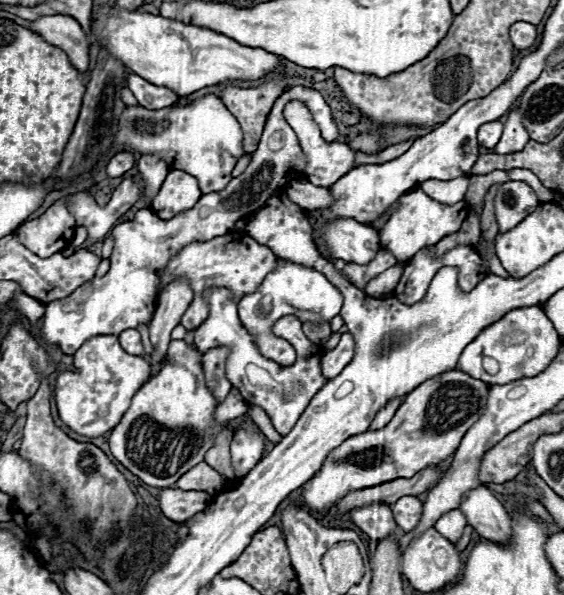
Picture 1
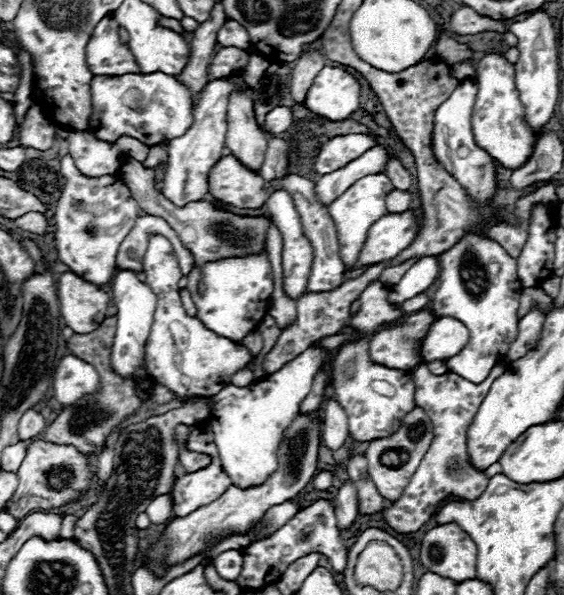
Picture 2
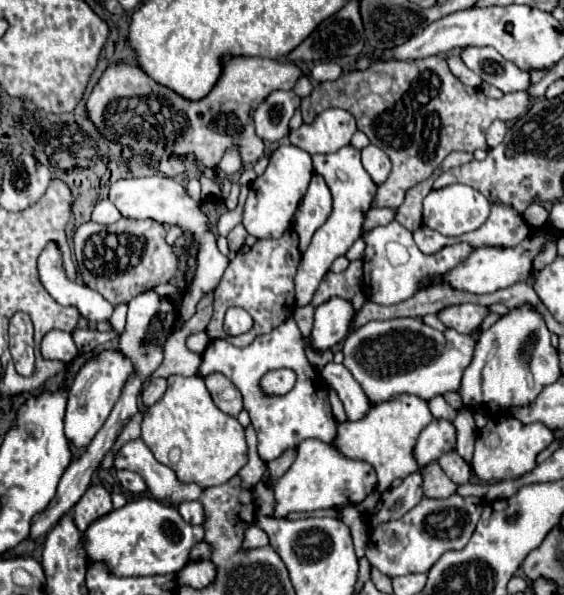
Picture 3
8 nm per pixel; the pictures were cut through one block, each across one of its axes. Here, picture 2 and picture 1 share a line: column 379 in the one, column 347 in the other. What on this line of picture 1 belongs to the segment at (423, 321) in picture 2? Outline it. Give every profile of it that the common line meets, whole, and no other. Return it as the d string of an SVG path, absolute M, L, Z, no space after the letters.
M346 332L346 334L342 334L342 340L336 348L326 350L322 354L322 358L320 358L322 374L326 378L338 376L342 372L342 368L352 360L352 354L354 354L354 338L350 332Z

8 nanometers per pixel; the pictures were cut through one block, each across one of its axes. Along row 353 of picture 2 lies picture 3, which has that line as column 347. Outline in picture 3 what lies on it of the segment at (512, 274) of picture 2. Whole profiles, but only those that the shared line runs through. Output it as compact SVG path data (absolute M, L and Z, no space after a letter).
M304 440L298 446L298 456L290 470L272 488L276 494L276 518L288 512L312 512L320 508L342 510L346 506L360 504L376 488L376 472L368 462L348 460L336 448L326 442Z

